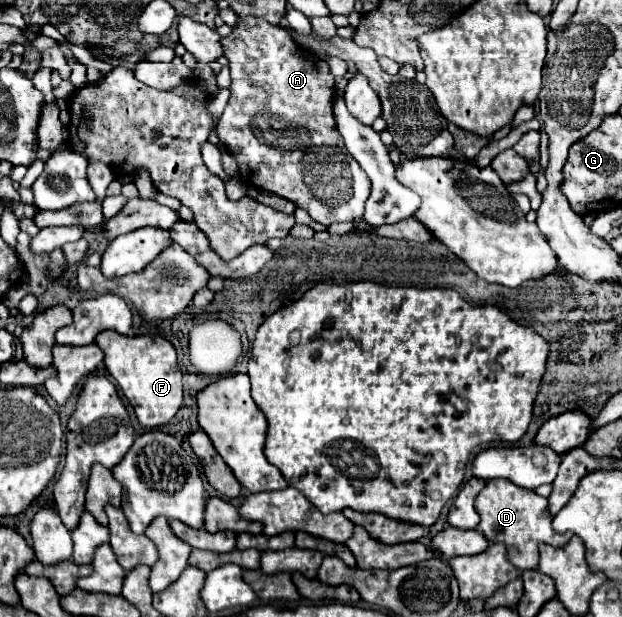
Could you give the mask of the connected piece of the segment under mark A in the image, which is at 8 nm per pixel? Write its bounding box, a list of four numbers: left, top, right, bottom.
[216,17,370,225]

